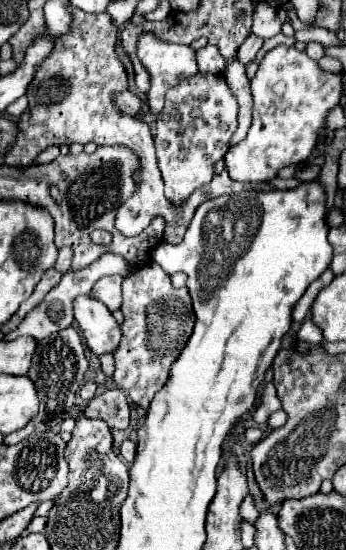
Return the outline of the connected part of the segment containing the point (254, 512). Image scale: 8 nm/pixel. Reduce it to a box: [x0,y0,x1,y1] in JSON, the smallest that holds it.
[240,495,258,525]

